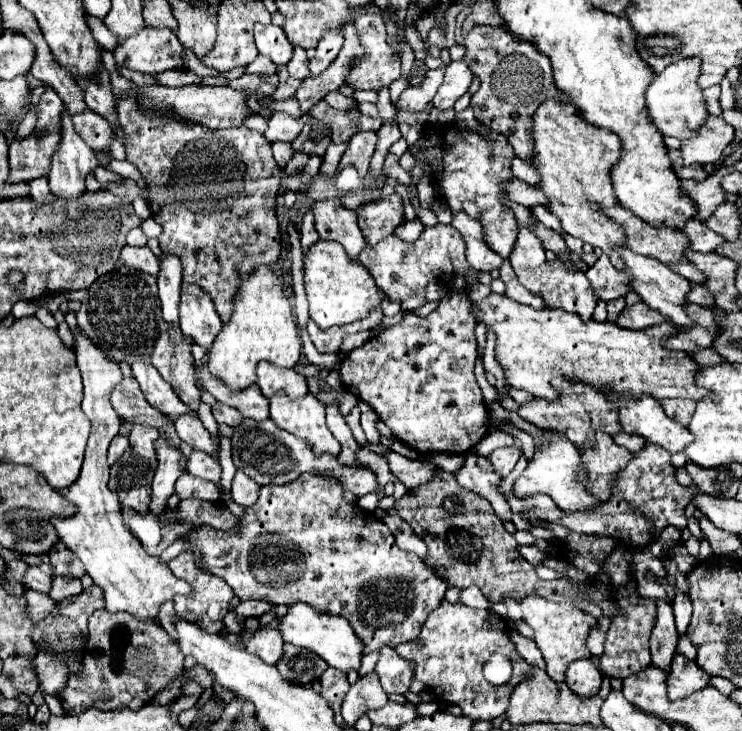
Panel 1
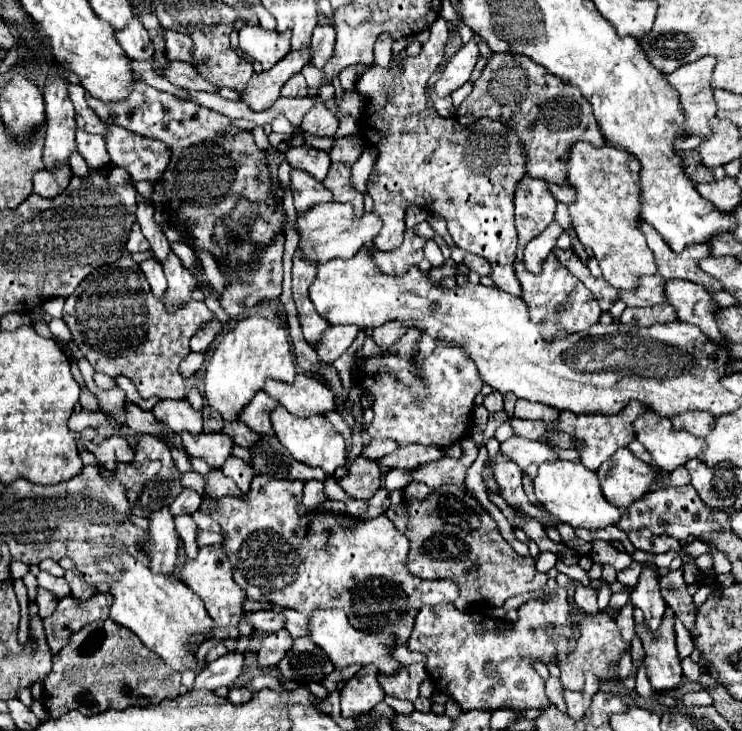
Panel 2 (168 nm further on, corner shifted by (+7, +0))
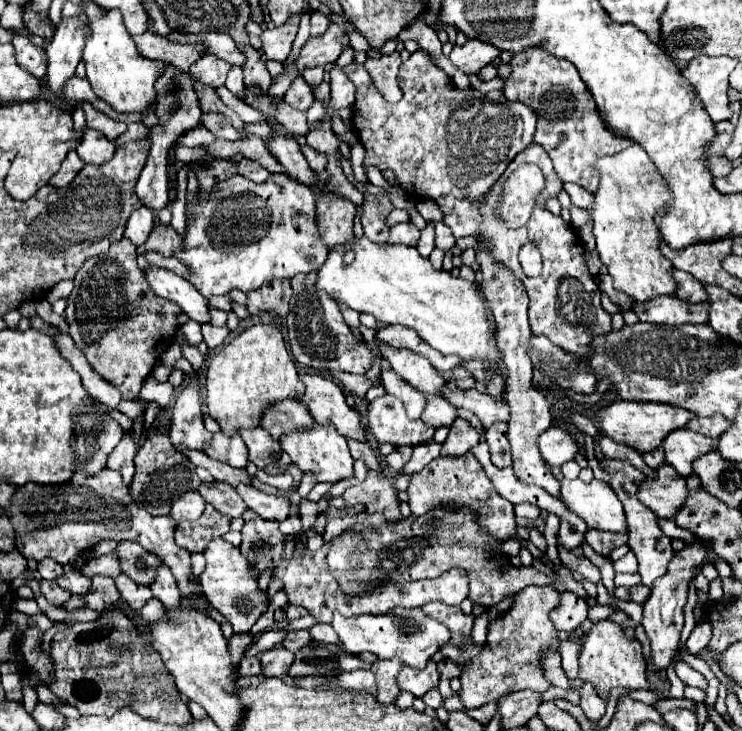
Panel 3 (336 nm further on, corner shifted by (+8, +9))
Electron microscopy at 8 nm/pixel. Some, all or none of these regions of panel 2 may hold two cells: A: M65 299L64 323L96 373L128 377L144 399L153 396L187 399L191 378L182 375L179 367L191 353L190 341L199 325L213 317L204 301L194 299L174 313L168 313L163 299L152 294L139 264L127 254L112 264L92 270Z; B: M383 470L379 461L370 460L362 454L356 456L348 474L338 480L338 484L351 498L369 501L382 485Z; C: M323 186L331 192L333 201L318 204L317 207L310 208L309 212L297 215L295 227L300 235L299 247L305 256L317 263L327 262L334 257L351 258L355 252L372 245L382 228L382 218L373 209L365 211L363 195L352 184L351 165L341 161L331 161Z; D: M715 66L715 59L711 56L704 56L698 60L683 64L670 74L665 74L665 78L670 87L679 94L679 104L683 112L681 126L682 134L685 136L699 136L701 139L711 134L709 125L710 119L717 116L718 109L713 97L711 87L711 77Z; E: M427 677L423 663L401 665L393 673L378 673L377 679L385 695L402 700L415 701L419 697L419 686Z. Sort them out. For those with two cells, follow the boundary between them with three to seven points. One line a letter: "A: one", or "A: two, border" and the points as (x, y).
A: one
B: one
C: two, border (333, 201), (348, 202), (359, 215), (364, 212)
D: one
E: one

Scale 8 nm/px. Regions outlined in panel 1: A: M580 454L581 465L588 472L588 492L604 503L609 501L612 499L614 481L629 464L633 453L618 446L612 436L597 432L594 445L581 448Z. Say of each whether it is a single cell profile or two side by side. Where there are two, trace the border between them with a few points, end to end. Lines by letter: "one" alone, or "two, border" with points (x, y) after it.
A: one

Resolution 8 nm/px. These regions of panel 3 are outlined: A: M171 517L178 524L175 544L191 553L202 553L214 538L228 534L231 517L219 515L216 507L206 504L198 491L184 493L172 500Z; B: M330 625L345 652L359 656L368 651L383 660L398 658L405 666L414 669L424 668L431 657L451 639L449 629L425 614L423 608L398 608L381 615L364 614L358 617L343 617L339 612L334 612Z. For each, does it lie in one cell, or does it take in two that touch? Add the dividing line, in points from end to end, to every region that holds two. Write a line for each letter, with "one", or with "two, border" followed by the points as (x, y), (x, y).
A: two, border (206, 504), (202, 515), (196, 520), (184, 521), (178, 524)
B: one

